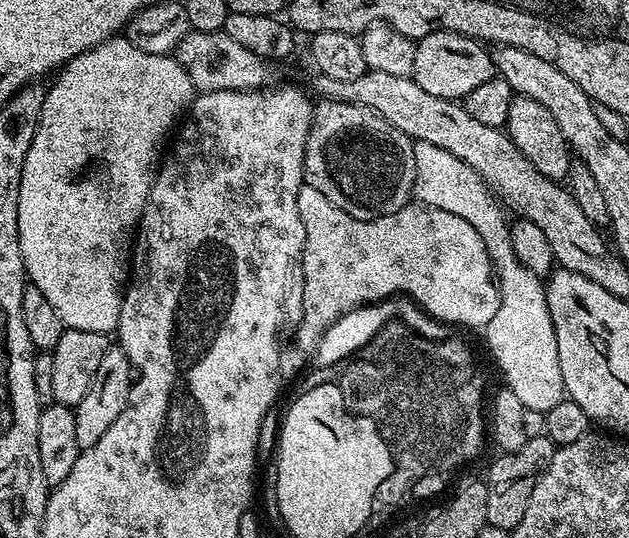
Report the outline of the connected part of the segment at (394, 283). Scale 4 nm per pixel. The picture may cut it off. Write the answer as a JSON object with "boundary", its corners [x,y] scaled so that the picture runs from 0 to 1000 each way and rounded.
{"boundary":[[[480,342],[472,375],[475,407],[485,424],[485,457],[479,483],[482,586],[469,606],[469,617],[472,641],[485,660],[496,658],[514,615],[520,615],[526,600],[574,567],[590,567],[595,559],[610,559],[626,548],[655,556],[677,582],[706,597],[714,608],[741,604],[746,612],[765,615],[781,600],[797,561],[797,548],[790,541],[773,448],[762,444],[762,429],[755,429],[755,422],[749,422],[742,407],[730,407],[730,400],[717,400],[714,392],[652,377],[622,400],[572,411],[552,400],[552,392],[533,385],[533,377],[526,377],[526,370],[514,362],[514,355],[501,355],[501,348],[486,342]]]}

